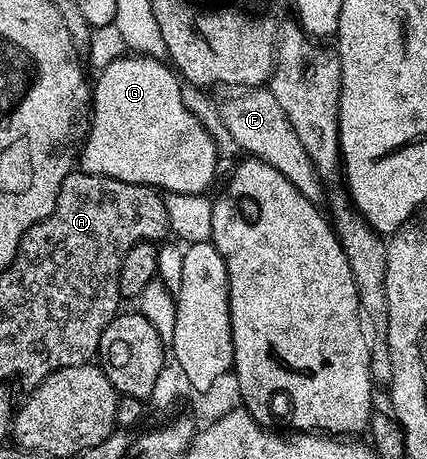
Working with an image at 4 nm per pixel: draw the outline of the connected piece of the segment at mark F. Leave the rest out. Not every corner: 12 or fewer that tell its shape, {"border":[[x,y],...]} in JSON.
{"border":[[267,88],[218,105],[240,151],[281,172],[306,199],[323,188]]}

